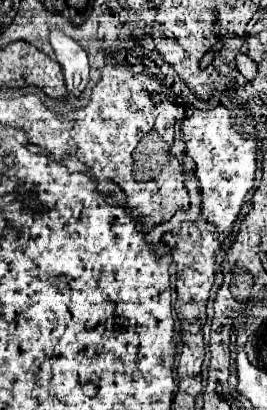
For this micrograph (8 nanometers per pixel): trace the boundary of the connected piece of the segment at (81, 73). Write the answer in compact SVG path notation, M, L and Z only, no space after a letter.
M52 30L50 42L52 42L54 54L56 54L56 62L62 68L68 92L72 96L80 98L88 86L88 80L90 80L90 76L88 76L90 66L88 66L86 52L82 50L82 46L78 42L74 42L72 38L64 36L58 30Z

